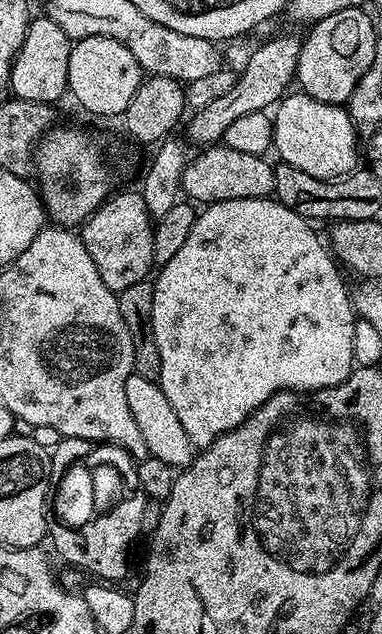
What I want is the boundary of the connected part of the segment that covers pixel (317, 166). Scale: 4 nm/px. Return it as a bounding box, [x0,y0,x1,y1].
[273,91,361,181]

